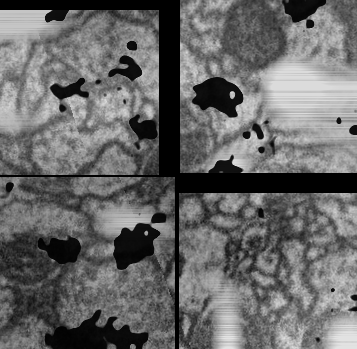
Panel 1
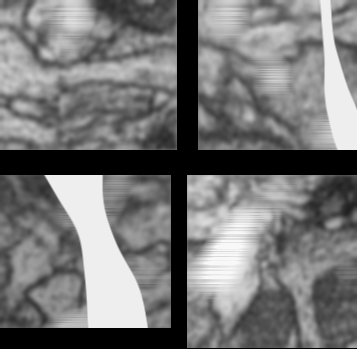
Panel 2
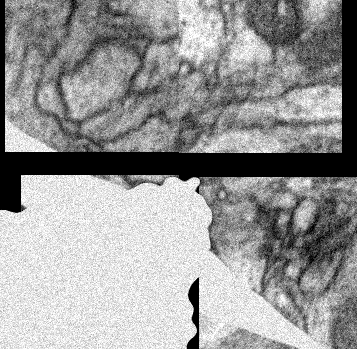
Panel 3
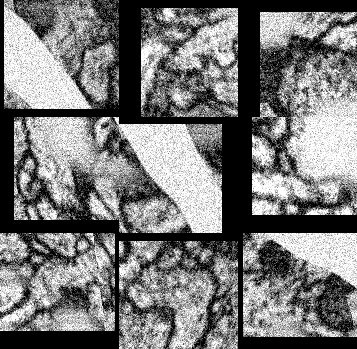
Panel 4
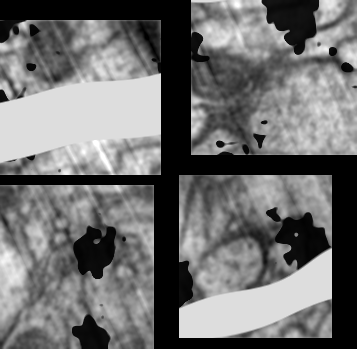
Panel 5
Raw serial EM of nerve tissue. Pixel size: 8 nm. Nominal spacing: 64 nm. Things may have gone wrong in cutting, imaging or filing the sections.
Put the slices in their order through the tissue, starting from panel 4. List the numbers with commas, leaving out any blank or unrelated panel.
4, 5, 1, 3, 2

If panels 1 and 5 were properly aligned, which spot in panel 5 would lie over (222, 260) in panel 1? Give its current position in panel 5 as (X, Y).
(29, 285)

